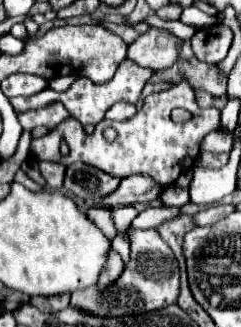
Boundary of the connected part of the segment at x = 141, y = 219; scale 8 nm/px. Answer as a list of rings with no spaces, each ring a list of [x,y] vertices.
[[[145,208],[137,218],[131,222],[133,228],[155,228],[155,224],[161,224],[163,220],[169,220],[179,214],[179,208]]]

